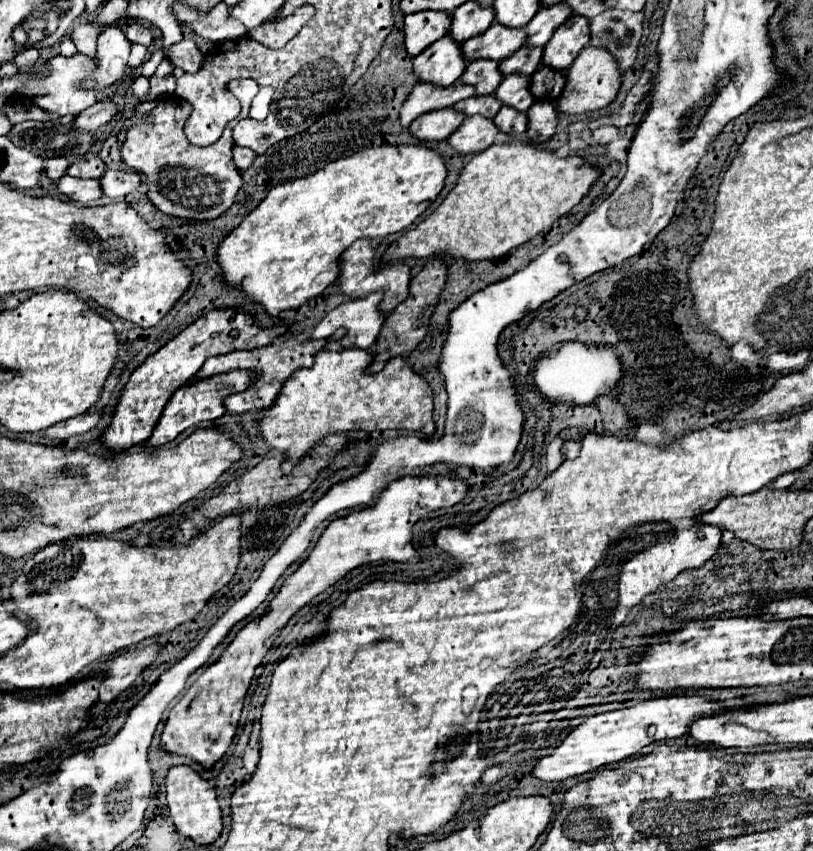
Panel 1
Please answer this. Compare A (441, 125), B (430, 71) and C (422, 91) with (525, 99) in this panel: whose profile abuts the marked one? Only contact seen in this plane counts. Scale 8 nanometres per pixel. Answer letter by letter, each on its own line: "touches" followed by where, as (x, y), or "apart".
A: apart
B: apart
C: apart

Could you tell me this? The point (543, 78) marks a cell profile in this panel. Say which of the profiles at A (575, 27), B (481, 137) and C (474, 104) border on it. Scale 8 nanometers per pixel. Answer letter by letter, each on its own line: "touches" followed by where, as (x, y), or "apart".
A: touches (552, 67)
B: apart
C: apart

